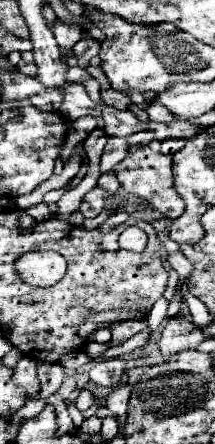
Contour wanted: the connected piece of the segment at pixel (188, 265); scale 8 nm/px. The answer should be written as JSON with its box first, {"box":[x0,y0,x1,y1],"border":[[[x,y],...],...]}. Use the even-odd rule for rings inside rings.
{"box":[167,252,193,278],"border":[[[181,252],[169,254],[169,256],[167,256],[167,262],[171,264],[171,268],[175,268],[175,270],[179,272],[181,278],[185,278],[187,272],[193,272],[193,262],[189,262],[189,258],[185,258]]]}

